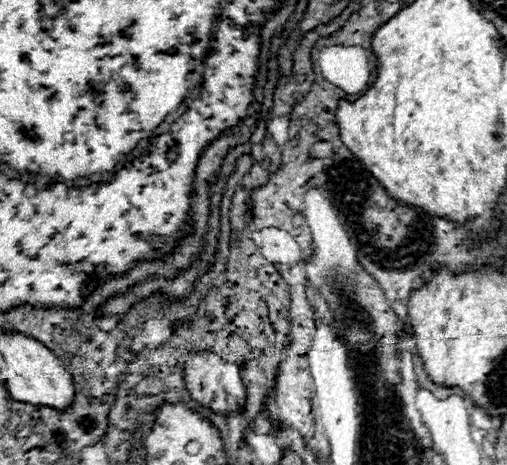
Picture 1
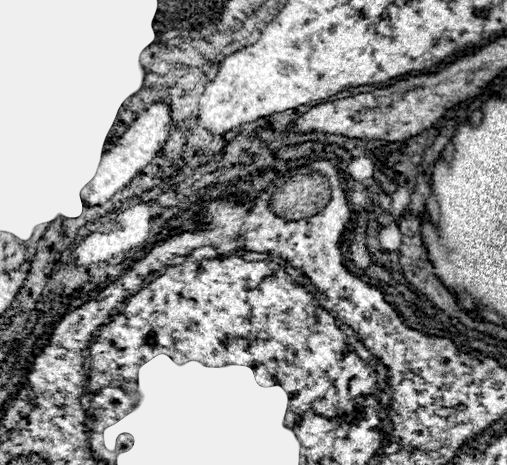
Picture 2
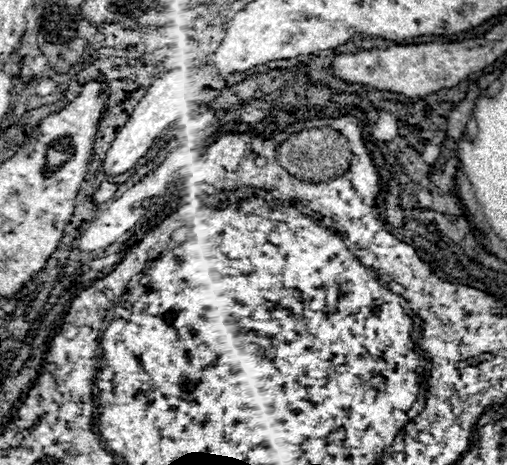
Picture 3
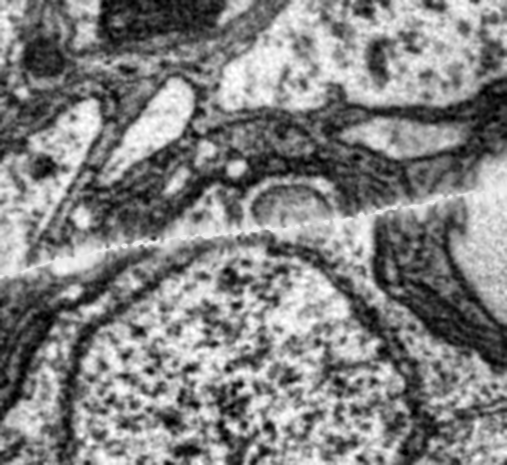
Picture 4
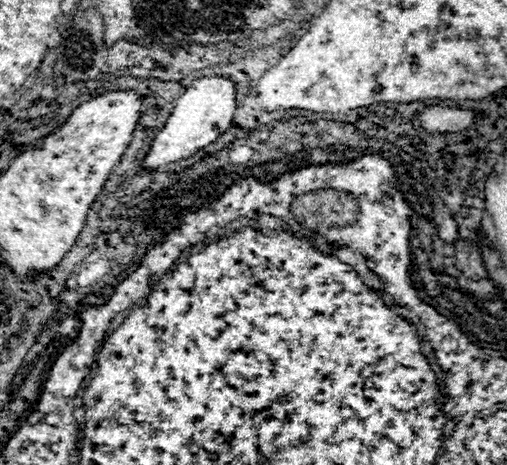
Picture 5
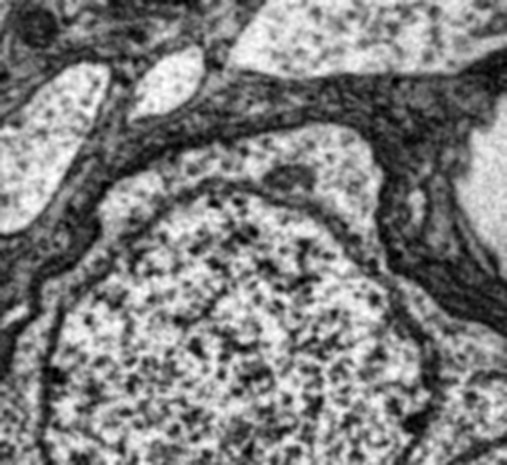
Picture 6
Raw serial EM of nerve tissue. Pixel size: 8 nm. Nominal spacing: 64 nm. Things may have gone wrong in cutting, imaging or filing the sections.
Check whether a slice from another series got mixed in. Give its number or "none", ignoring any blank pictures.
1

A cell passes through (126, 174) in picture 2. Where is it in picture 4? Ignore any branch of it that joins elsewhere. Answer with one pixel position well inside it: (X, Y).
(165, 120)

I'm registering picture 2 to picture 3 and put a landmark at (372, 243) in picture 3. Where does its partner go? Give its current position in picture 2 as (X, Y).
(345, 285)

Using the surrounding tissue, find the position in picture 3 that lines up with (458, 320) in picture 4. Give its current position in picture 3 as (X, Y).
(472, 261)

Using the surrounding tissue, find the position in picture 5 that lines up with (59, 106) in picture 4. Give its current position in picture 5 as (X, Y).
(85, 108)

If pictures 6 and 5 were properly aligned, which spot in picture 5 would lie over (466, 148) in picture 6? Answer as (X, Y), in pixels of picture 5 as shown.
(501, 172)

